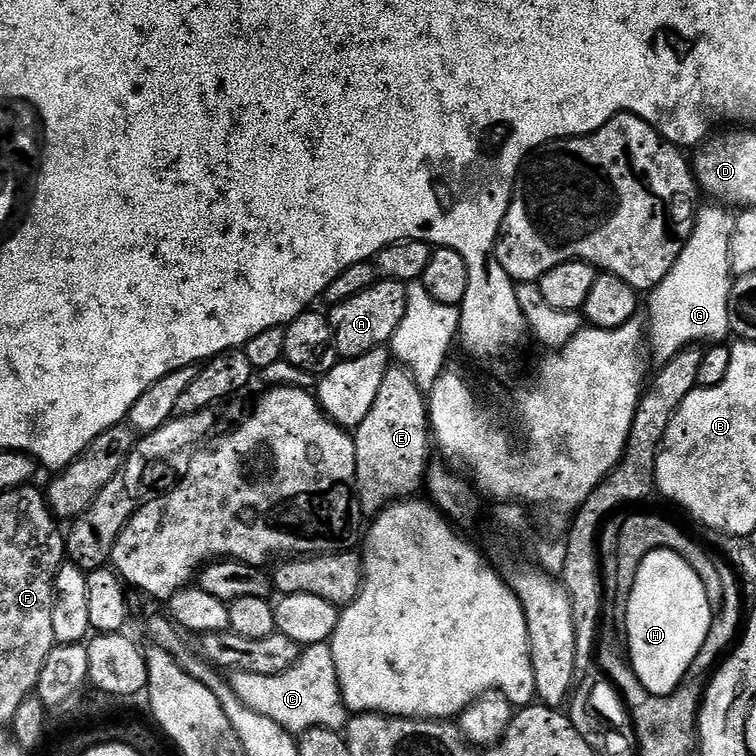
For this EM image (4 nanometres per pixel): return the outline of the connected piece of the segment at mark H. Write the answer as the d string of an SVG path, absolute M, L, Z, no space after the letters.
M656 546L638 566L634 586L626 596L627 606L628 617L623 617L622 624L626 629L626 643L634 674L650 694L673 695L685 683L684 675L691 670L692 664L694 668L699 661L700 651L712 628L714 605L704 581L677 552Z

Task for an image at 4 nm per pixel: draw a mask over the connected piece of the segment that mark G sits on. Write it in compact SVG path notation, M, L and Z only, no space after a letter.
M709 203L709 208L699 209L696 225L674 266L666 274L666 278L656 288L651 289L652 301L647 301L646 312L652 315L646 324L646 340L650 345L650 352L660 359L660 362L672 360L683 352L685 348L695 345L696 340L712 340L708 342L724 342L730 336L730 314L728 303L734 277L732 274L732 263L730 262L730 238L734 234L736 216L729 209L715 203Z

